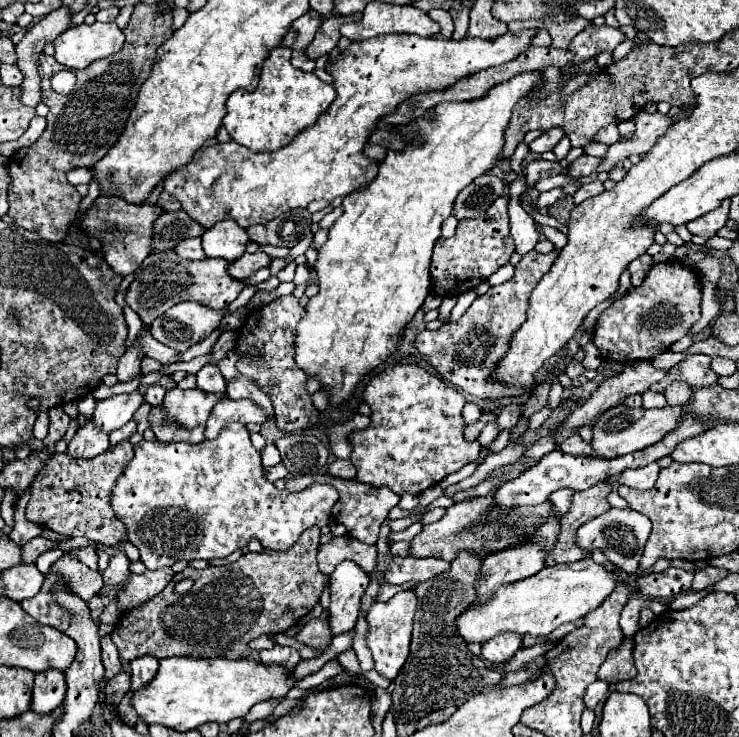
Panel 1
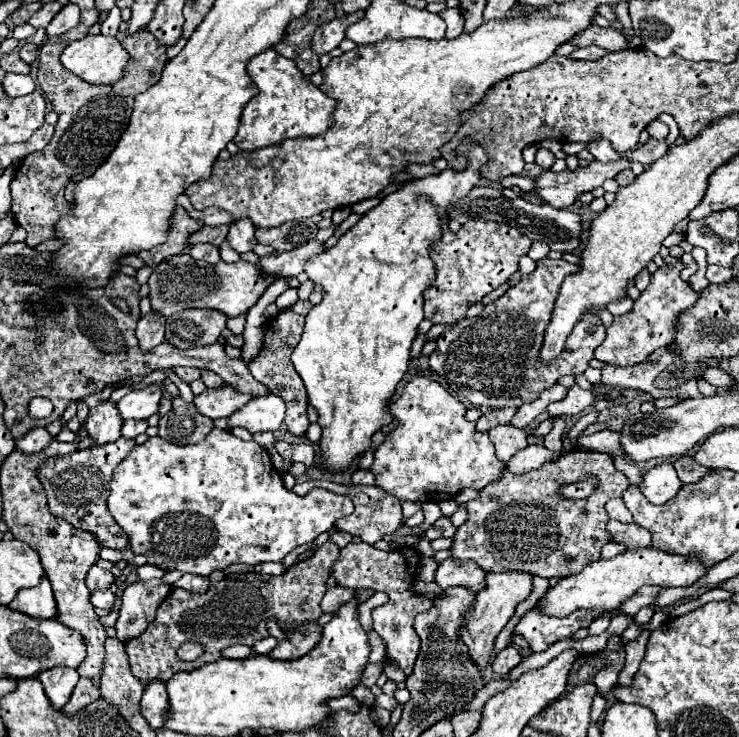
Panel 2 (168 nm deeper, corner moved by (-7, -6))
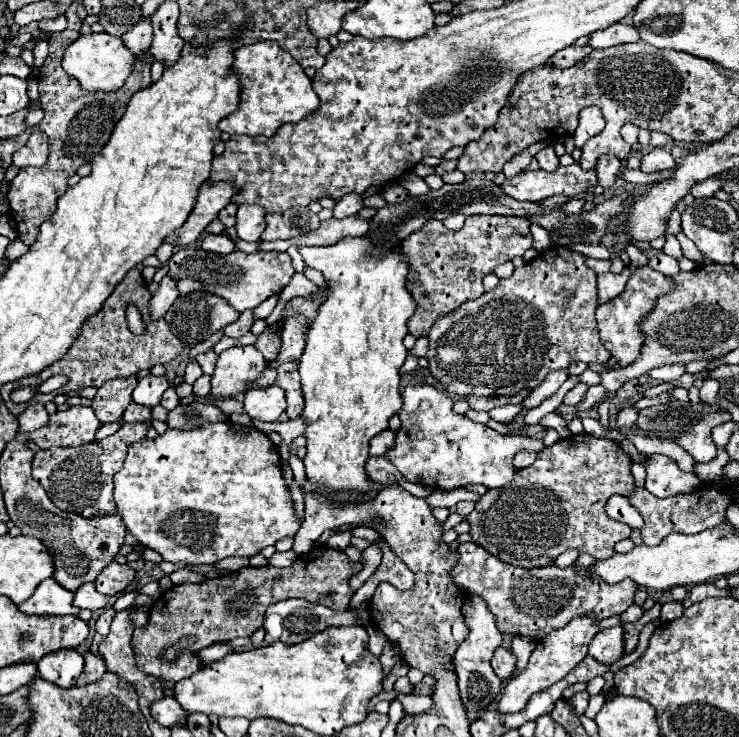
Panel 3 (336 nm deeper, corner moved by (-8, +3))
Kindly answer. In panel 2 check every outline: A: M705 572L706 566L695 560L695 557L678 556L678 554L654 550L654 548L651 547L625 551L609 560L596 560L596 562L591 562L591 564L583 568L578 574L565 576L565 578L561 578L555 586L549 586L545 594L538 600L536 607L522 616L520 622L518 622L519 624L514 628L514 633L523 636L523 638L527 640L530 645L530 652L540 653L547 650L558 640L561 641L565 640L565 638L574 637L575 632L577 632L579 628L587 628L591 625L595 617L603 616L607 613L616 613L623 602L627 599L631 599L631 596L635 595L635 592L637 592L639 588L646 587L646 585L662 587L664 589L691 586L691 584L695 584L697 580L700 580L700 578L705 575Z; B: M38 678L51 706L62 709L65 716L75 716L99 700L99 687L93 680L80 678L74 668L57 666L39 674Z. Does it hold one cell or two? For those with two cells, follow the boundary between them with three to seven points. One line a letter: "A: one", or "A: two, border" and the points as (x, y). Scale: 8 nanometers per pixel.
A: two, border (535, 608), (542, 614), (557, 617), (568, 615), (582, 608), (591, 610), (596, 616)
B: two, border (80, 678), (70, 694), (62, 709)

